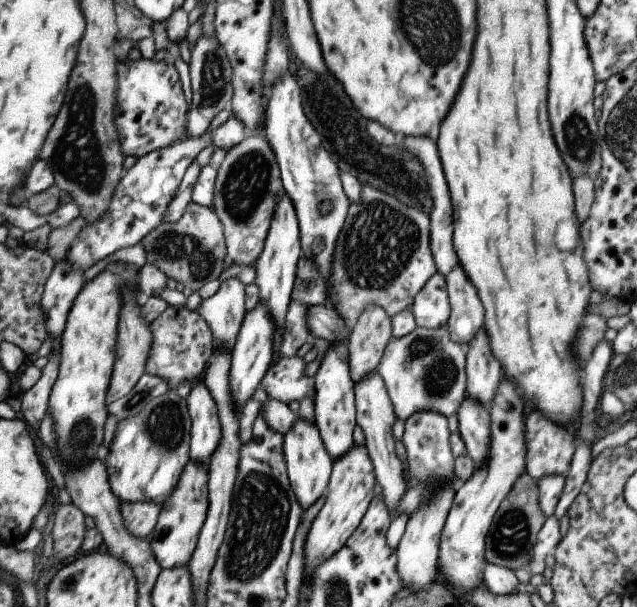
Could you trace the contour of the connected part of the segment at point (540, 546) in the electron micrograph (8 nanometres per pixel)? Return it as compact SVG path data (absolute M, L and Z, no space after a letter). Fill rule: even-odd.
M553 514L546 517L545 523L543 523L536 534L536 542L531 551L529 563L526 566L531 575L543 571L545 567L543 559L545 559L545 555L551 553L553 547L555 547L562 538L559 534L558 519Z

